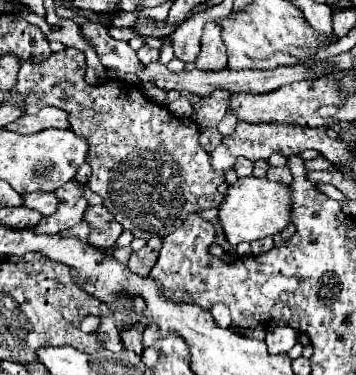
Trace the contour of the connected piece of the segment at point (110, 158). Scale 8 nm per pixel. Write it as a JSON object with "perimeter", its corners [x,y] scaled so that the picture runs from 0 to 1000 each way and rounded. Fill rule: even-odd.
{"perimeter":[[[185,131],[185,136],[169,136],[169,141],[146,141],[129,163],[96,173],[96,168],[62,168],[56,179],[56,195],[51,195],[51,221],[45,221],[45,237],[51,248],[73,253],[73,248],[96,248],[96,269],[84,269],[84,280],[73,285],[73,301],[107,301],[107,285],[129,285],[129,280],[152,280],[152,285],[169,285],[169,291],[185,291],[197,301],[197,333],[202,333],[202,349],[242,365],[247,387],[253,387],[253,403],[247,403],[247,440],[258,445],[258,467],[242,488],[247,504],[258,504],[264,515],[275,515],[281,525],[292,525],[292,552],[320,573],[320,584],[331,595],[343,595],[343,605],[354,616],[365,616],[376,632],[404,632],[404,637],[427,637],[427,632],[466,632],[478,621],[489,621],[511,589],[522,589],[528,568],[539,563],[567,563],[567,557],[596,557],[596,552],[612,552],[618,536],[624,536],[624,520],[612,515],[612,499],[629,488],[629,461],[596,451],[590,440],[590,413],[562,392],[556,381],[556,360],[562,360],[562,344],[556,333],[539,323],[539,317],[522,317],[522,312],[494,312],[472,296],[472,285],[461,280],[444,280],[444,275],[427,275],[421,264],[404,259],[404,248],[354,221],[354,216],[303,216],[303,221],[281,221],[281,227],[247,227],[242,221],[242,152],[230,136],[219,131]]]}

